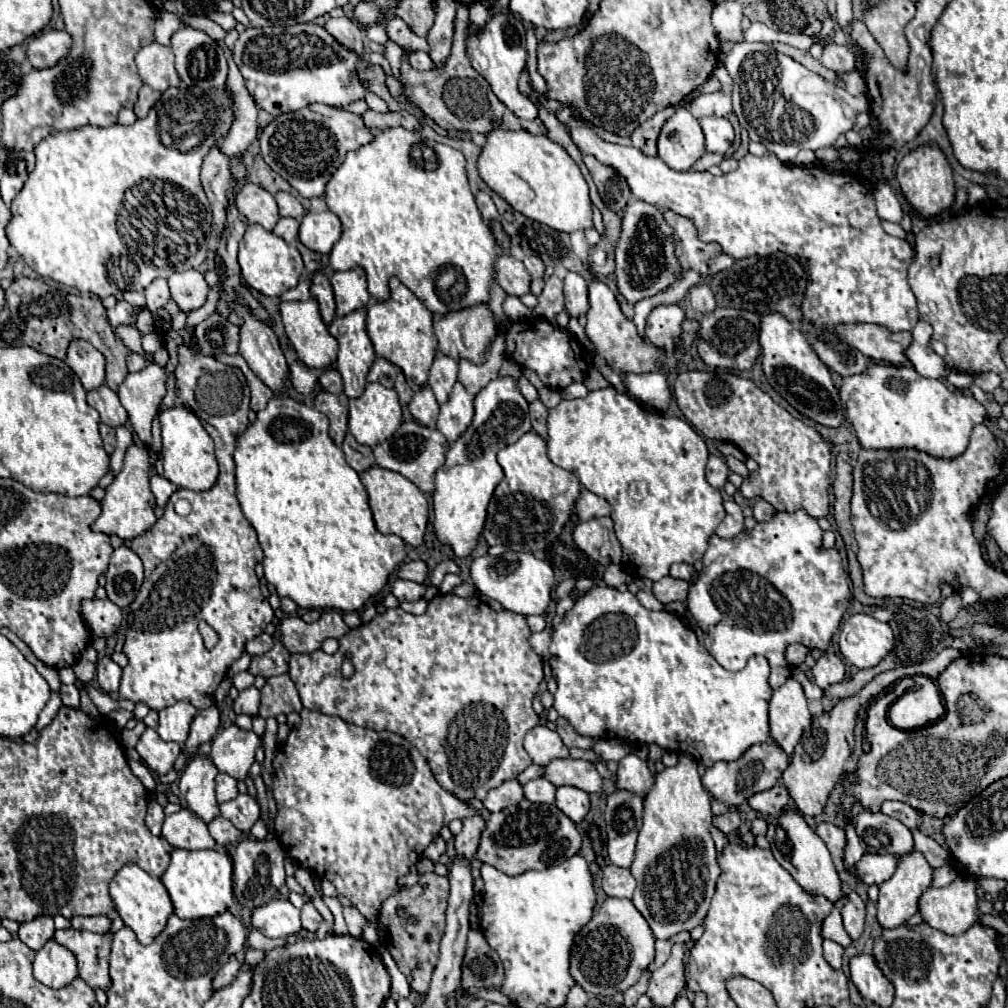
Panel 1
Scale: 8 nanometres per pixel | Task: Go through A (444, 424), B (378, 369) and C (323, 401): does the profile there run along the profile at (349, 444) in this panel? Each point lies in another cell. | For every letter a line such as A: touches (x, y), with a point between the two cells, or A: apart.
A: apart
B: apart
C: touches (343, 440)

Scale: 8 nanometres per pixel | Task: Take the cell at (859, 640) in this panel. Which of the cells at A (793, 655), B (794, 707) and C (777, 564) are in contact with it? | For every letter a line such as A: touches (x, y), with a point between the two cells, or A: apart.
A: apart
B: apart
C: touches (841, 623)

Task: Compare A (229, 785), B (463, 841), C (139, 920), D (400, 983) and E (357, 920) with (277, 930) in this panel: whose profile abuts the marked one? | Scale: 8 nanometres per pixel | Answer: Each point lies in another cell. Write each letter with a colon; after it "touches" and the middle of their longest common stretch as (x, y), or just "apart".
A: apart
B: apart
C: apart
D: apart
E: apart

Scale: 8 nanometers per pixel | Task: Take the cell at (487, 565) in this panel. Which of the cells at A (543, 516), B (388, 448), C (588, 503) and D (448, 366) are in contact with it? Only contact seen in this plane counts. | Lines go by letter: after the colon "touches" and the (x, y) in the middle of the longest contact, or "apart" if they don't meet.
A: touches (523, 551)
B: apart
C: apart
D: apart

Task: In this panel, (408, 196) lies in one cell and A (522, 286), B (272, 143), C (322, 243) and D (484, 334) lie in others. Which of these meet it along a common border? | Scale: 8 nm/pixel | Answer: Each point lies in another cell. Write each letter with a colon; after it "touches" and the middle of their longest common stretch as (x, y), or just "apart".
A: touches (495, 266)
B: touches (343, 160)
C: touches (340, 231)
D: touches (460, 308)

